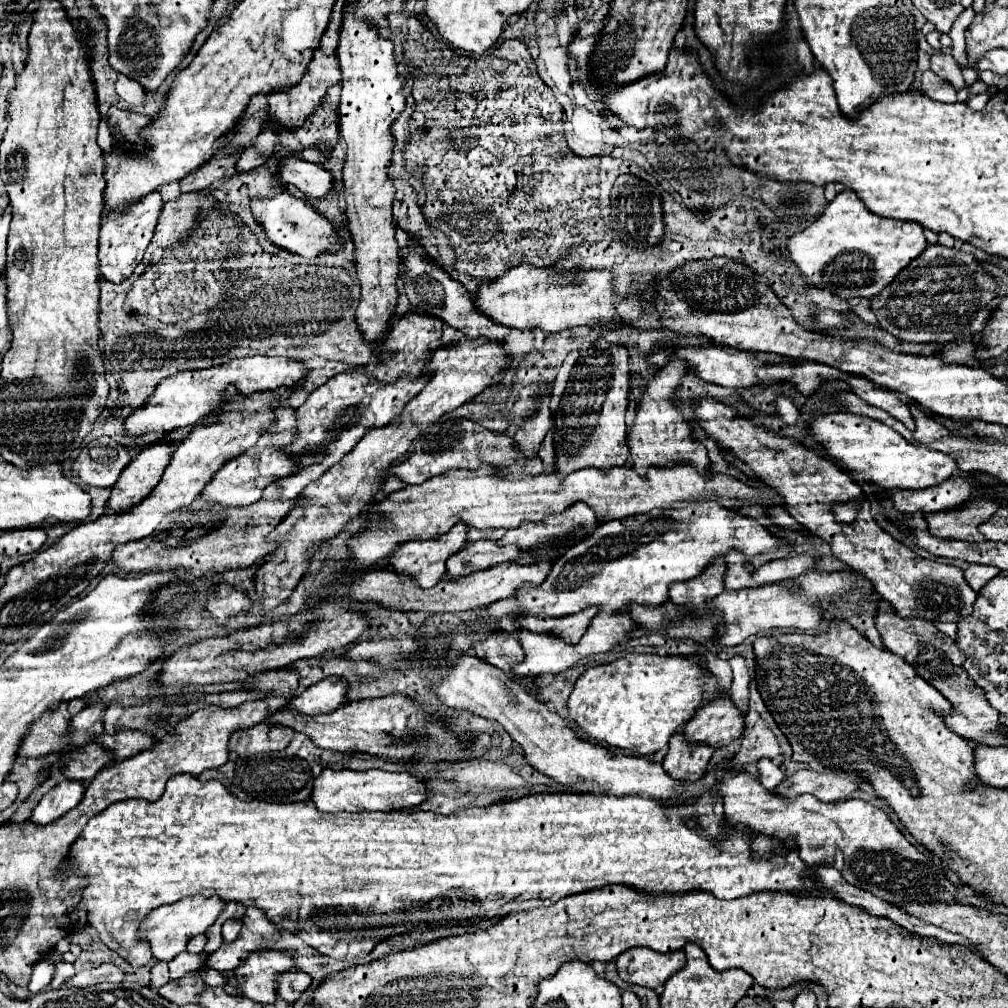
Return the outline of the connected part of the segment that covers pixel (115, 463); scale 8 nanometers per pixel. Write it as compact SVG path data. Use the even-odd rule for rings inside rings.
M102 436L94 443L94 447L89 444L83 451L81 457L73 461L73 473L77 479L81 479L87 485L95 485L95 487L113 487L115 481L119 479L119 473L131 463L131 455L124 447L114 441L109 436Z

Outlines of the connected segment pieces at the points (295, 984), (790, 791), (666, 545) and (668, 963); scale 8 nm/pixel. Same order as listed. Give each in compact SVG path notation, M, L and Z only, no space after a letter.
M289 971L279 975L279 997L283 997L287 1003L299 1001L301 993L305 993L311 987L311 977L303 971Z
M811 769L797 771L781 785L773 789L773 793L779 793L781 797L799 797L803 793L811 793L823 803L841 801L849 797L855 789L859 789L859 783L863 783L863 777L857 773L815 773Z
M709 499L691 501L683 509L653 509L599 525L595 533L571 545L565 555L555 561L549 577L541 585L525 583L517 593L521 615L563 617L597 605L597 617L577 645L569 645L553 635L517 631L525 649L523 663L515 667L517 673L523 677L561 673L587 655L611 651L635 629L635 623L621 613L623 607L631 603L661 605L669 599L669 585L673 581L687 581L699 575L711 559L725 557L731 549L741 551L745 557L767 551L791 553L789 545L779 545L755 519L743 517L733 509L723 509L717 501Z
M633 947L617 957L617 971L623 981L657 989L685 965L685 953L657 953L647 947Z

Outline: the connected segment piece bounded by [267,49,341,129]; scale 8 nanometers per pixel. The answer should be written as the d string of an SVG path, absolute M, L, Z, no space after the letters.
M315 51L315 57L313 61L309 63L309 69L307 73L303 75L303 79L293 85L291 89L283 89L283 91L275 91L275 93L269 93L267 99L269 99L269 115L273 117L273 121L281 127L287 127L287 129L293 129L293 127L299 127L303 125L303 121L319 107L321 99L325 97L327 89L335 83L339 83L341 79L341 71L339 71L339 61L337 61L337 55L327 55L323 51Z

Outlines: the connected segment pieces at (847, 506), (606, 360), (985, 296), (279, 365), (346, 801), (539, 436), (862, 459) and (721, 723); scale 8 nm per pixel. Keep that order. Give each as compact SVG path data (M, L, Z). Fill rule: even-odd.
M849 501L843 505L835 505L833 513L835 513L835 521L843 523L843 525L851 525L857 519L857 511L859 511L859 501Z
M597 339L591 349L583 351L573 367L571 379L561 397L559 411L555 413L555 463L559 479L585 467L613 469L625 465L629 447L625 439L625 411L629 397L629 355L621 345L609 345ZM567 429L593 429L593 431L567 431Z
M929 245L895 281L879 295L871 297L877 323L887 333L911 343L951 343L979 333L991 317L989 305L995 299L997 283L989 277L973 255Z
M249 357L249 359L233 359L223 365L199 371L181 371L175 377L161 381L149 401L135 409L125 419L125 429L131 435L147 435L147 433L171 433L179 427L193 427L203 417L219 413L223 401L227 397L227 387L233 385L235 391L243 397L261 391L275 391L279 387L299 387L305 381L307 367L299 359L289 357Z
M323 769L323 773L315 779L313 803L323 813L339 813L339 811L405 811L411 807L419 807L429 799L429 789L423 779L413 775L411 771L389 773L381 769L369 771L349 771L349 769Z
M541 395L539 397L539 411L527 419L527 423L523 427L519 427L517 435L513 437L515 447L525 455L525 457L535 457L547 431L551 429L551 409L549 409L551 397L549 395Z
M833 411L827 415L819 415L809 423L811 437L827 451L827 455L839 461L841 469L849 473L857 473L853 481L871 483L883 489L901 487L901 489L927 489L951 477L959 467L945 453L935 453L931 449L921 449L905 441L895 429L885 423L855 415L847 411Z
M729 695L717 697L715 701L701 707L695 717L685 725L683 735L689 743L703 743L713 749L729 747L733 741L741 739L745 731L743 715L735 707Z

